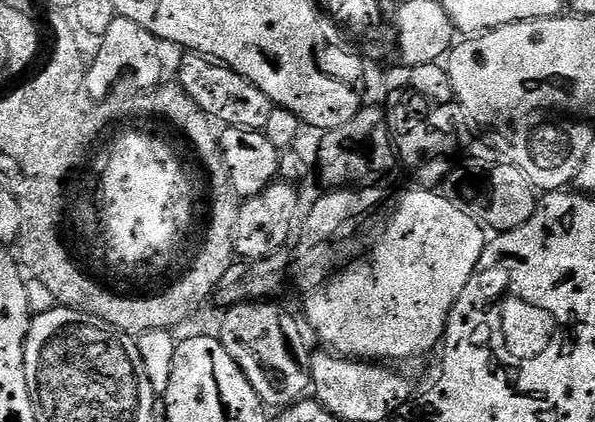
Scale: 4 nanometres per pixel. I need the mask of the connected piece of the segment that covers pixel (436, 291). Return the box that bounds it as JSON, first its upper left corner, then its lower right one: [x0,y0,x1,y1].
[290,185,486,361]

